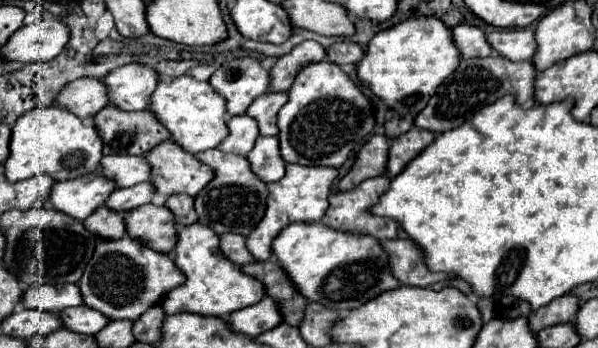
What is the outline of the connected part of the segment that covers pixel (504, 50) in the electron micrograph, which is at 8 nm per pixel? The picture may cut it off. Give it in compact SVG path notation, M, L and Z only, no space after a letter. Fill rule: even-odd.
M502 29L488 35L490 47L510 59L510 61L528 61L534 55L534 31L532 29Z

